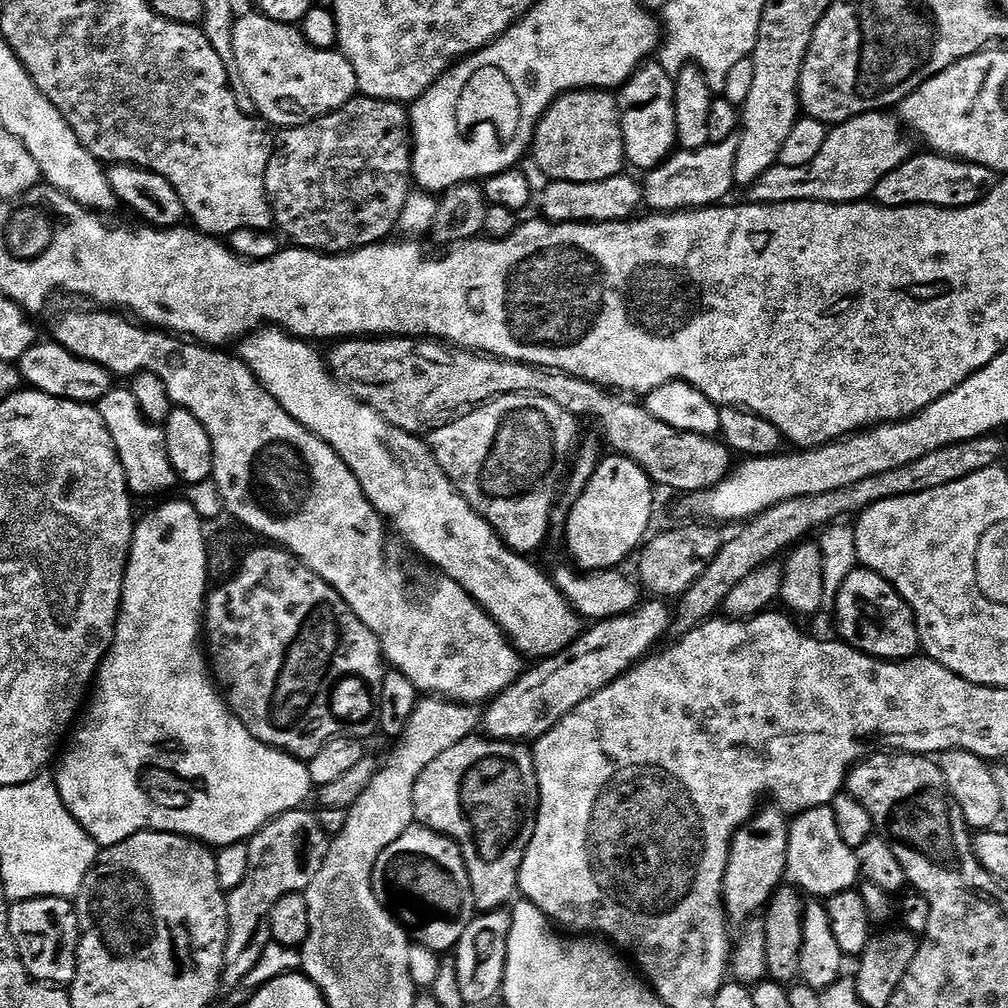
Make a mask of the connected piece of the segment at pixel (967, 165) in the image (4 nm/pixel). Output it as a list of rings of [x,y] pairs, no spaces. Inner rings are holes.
[[[913,154],[908,161],[886,174],[876,184],[875,203],[884,208],[910,208],[914,204],[934,204],[938,208],[965,208],[985,200],[992,193],[998,176],[991,168],[953,156]]]

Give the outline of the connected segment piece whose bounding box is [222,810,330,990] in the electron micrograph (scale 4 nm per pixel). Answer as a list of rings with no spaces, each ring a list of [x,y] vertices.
[[[297,810],[282,812],[256,831],[247,841],[250,850],[250,870],[242,878],[242,886],[227,893],[228,898],[228,949],[224,955],[225,989],[239,989],[246,974],[257,966],[270,943],[268,915],[274,910],[274,902],[291,892],[308,891],[310,882],[322,870],[328,857],[330,836],[324,833],[320,820],[312,812]]]

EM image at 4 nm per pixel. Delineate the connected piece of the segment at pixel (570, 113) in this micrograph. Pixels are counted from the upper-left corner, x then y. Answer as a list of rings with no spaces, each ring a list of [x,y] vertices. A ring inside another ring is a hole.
[[[577,90],[565,92],[545,110],[544,116],[536,125],[536,135],[532,137],[530,156],[548,175],[549,181],[565,180],[566,182],[602,182],[606,178],[621,175],[626,168],[624,139],[620,125],[620,105],[617,97],[608,90]]]

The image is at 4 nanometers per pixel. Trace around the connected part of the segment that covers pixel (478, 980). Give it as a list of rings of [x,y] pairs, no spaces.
[[[508,910],[482,912],[473,916],[466,934],[455,946],[454,957],[457,964],[458,983],[462,988],[462,998],[468,1006],[484,1004],[501,995],[504,986],[504,971],[508,957],[508,935],[512,925],[512,913]]]

